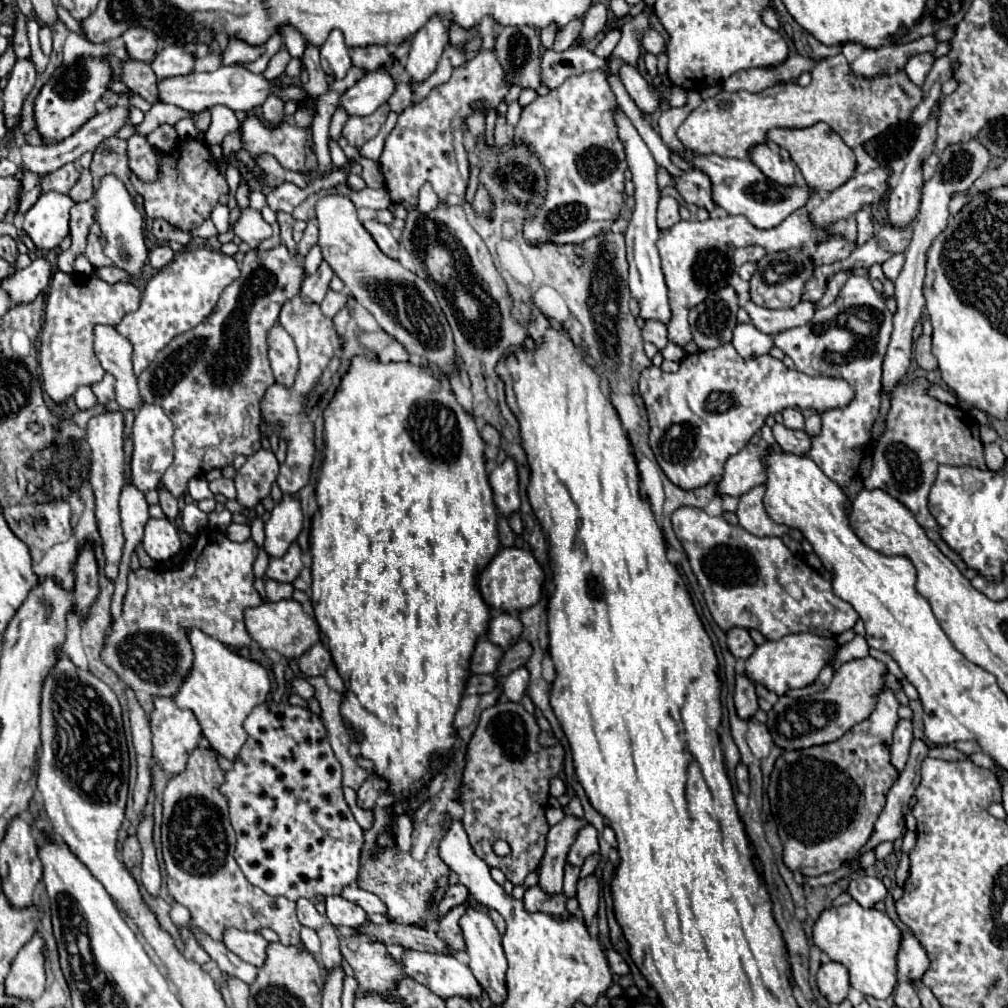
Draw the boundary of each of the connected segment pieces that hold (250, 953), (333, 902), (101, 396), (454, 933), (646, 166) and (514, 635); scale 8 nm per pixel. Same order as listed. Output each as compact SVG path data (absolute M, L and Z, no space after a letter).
M226 929L224 933L224 945L236 953L240 959L254 967L262 967L266 961L266 945L268 941L260 933L248 933L238 929Z
M340 895L326 897L326 917L334 927L360 927L366 923L366 913L352 901L342 899Z
M106 373L102 377L102 381L98 381L98 383L92 385L92 391L98 397L100 405L106 405L106 403L114 401L114 377L110 373Z
M468 905L452 907L452 909L442 917L442 921L440 921L440 933L438 933L438 937L446 939L446 943L452 947L454 953L466 949L466 941L462 941L462 929L460 929L460 923L458 923L466 909L468 909Z
M616 111L616 123L618 123L618 131L620 131L620 139L624 141L626 147L626 157L628 157L628 167L632 171L632 181L636 185L636 207L634 213L630 217L628 229L624 231L626 237L626 249L628 249L628 263L630 263L630 291L632 297L640 303L640 317L642 319L658 319L662 323L670 321L670 305L668 305L668 287L664 281L664 273L660 269L660 257L658 257L658 249L656 249L656 241L660 237L660 229L656 225L656 207L658 207L658 187L656 187L656 161L650 153L650 149L646 147L646 143L642 141L642 137L638 135L638 131L634 129L634 125L630 123L630 119L624 115L624 111Z
M500 613L490 621L488 627L488 639L500 645L502 649L508 649L512 643L516 643L520 639L520 633L522 633L520 619L510 613Z

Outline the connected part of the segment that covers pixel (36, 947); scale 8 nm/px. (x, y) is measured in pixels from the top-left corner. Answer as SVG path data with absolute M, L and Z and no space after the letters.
M36 933L16 955L12 969L4 981L6 995L36 1001L46 989L44 971L44 937Z

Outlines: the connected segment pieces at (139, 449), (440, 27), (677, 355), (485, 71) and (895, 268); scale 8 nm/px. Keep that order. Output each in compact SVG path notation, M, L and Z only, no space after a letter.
M144 403L136 411L134 419L134 429L132 429L132 439L134 439L134 453L132 453L132 483L140 491L150 491L156 489L160 483L160 477L172 463L172 421L168 415L160 409L160 405Z
M432 17L414 37L404 69L410 85L426 81L440 61L440 55L448 43L448 25L440 17Z
M668 343L668 345L666 345L666 349L662 349L660 353L662 353L662 357L664 357L664 359L668 359L668 361L682 361L682 359L684 359L684 355L686 355L686 351L684 351L684 349L680 349L680 347L678 347L678 345L674 345L674 343Z
M482 51L478 53L476 57L472 57L470 61L466 61L464 65L456 67L452 71L452 77L434 87L428 97L424 97L420 103L408 107L400 117L398 117L398 123L396 127L392 129L392 133L386 137L386 143L384 143L384 151L380 155L380 169L382 169L382 175L384 175L384 187L392 199L392 203L408 203L408 205L416 205L418 201L418 189L430 181L436 195L440 197L440 205L444 205L448 201L448 195L454 193L458 197L464 195L470 176L470 164L468 160L468 153L463 144L463 130L459 126L465 125L466 118L472 115L472 111L476 109L476 103L482 101L484 103L484 111L488 113L490 109L496 109L500 103L502 103L502 97L508 93L508 83L504 81L504 73L502 73L502 67L498 65L498 59L494 55L494 51Z
M896 253L896 255L892 255L884 265L882 265L882 271L884 271L884 275L888 277L888 279L896 279L898 277L898 273L902 271L902 265L904 265L904 255L902 253Z

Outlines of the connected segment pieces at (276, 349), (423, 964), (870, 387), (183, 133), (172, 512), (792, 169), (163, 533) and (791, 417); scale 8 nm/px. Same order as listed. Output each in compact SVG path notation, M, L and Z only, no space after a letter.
M274 325L268 335L268 359L270 359L270 369L274 373L276 383L282 385L292 385L296 371L298 371L298 353L292 337L282 329L282 325Z
M408 951L400 963L408 977L442 999L482 999L482 987L470 973L470 967L460 963L454 955Z
M852 275L838 299L832 305L818 309L810 323L774 337L776 347L794 361L798 371L810 377L842 377L854 387L856 397L848 407L822 413L822 433L812 437L812 449L808 451L808 457L840 487L846 487L854 479L864 449L870 443L872 423L880 409L882 357L890 341L890 329L892 313L874 291L870 279Z
M182 119L174 127L176 127L176 131L178 131L180 137L198 137L200 141L204 141L204 133L198 131L190 119Z
M162 483L158 485L158 495L160 495L160 507L162 507L162 511L166 513L166 517L170 521L174 521L178 517L178 513L180 513L178 511L178 501L172 497L172 493L168 489L164 489Z
M756 145L750 151L750 159L762 169L762 173L766 177L770 177L772 181L778 181L780 185L794 185L796 183L796 165L792 161L784 161L778 153L778 149L774 149L772 145Z
M150 519L144 529L142 545L144 545L146 553L150 555L150 559L154 559L158 563L172 559L182 549L178 531L176 531L174 523L170 523L168 519Z
M796 407L784 409L782 417L784 417L784 425L788 429L804 429L804 415L800 409L796 409Z

